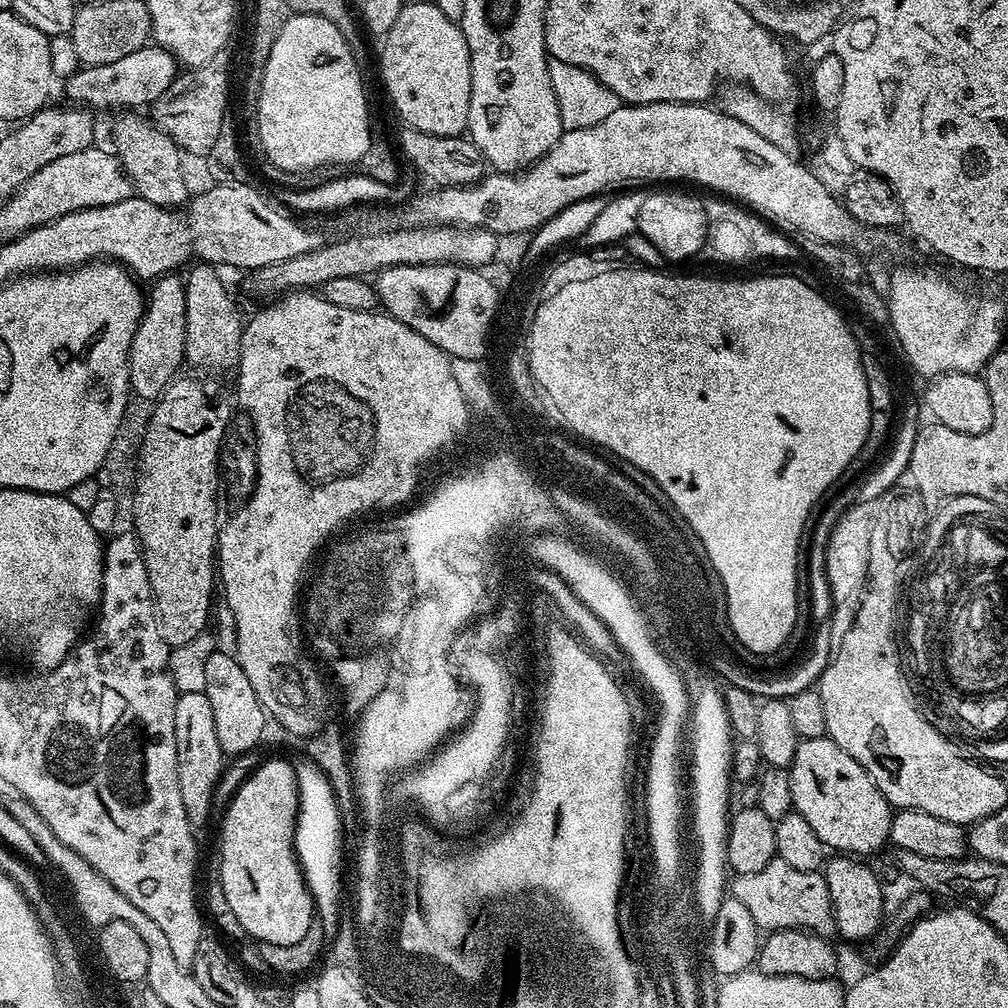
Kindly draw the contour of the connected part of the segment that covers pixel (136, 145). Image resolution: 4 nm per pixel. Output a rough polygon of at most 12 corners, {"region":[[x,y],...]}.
{"region":[[147,115],[116,131],[133,193],[163,208],[189,199],[182,151]]}

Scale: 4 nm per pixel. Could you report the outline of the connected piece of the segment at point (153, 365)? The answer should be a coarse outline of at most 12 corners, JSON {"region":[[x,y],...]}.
{"region":[[184,280],[147,289],[126,384],[153,402],[185,363]]}

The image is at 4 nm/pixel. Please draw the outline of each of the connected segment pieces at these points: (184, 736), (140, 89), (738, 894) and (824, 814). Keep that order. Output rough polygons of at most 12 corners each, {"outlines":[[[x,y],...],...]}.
{"outlines":[[[202,692],[174,706],[178,790],[193,826],[208,820],[226,767]],[[166,48],[79,69],[73,105],[150,106],[178,75]],[[777,858],[730,896],[765,933],[833,935],[823,871]],[[827,735],[800,741],[793,809],[825,849],[868,858],[892,805]]]}

